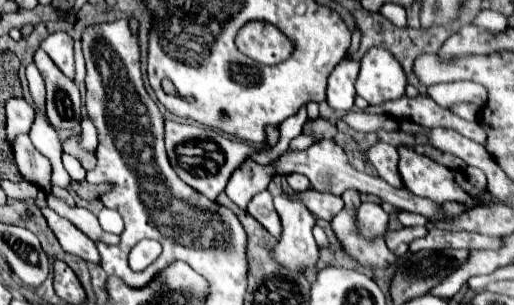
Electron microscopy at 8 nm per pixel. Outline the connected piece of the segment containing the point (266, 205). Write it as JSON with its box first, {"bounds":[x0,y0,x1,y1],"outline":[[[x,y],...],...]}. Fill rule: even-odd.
{"bounds":[248,189,280,237],"outline":[[[266,189],[262,193],[258,193],[256,197],[252,197],[252,201],[248,203],[248,211],[252,217],[256,217],[256,221],[260,221],[274,237],[280,237],[280,215],[274,209],[272,203],[272,193]]]}

